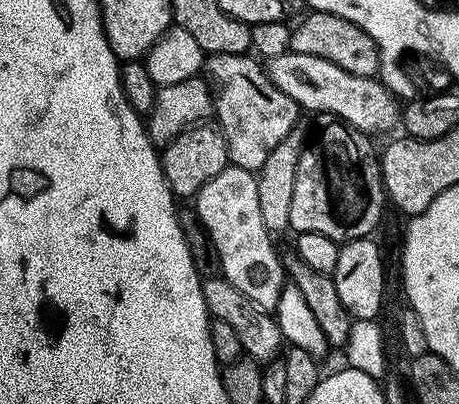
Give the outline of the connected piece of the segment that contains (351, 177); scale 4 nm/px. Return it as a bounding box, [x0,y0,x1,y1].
[289,114,387,244]

